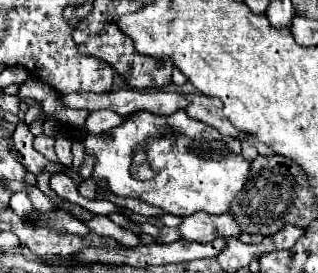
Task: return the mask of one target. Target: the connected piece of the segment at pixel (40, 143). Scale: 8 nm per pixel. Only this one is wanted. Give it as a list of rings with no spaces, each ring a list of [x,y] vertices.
[[[41,134],[35,137],[33,142],[34,149],[41,153],[46,159],[53,161],[54,163],[59,163],[54,150],[55,140],[53,137],[49,137],[45,134]]]

